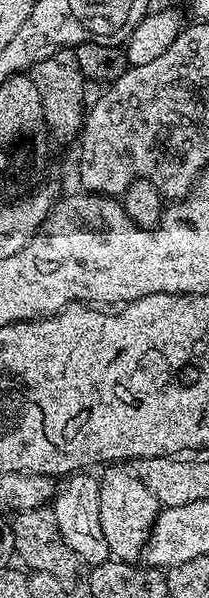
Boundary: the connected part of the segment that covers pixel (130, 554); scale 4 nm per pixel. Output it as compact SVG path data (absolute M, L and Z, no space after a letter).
M119 465L106 468L104 475L98 476L99 492L101 493L101 530L105 533L112 556L120 563L135 563L141 552L146 548L147 537L151 533L151 526L159 515L161 504L137 477Z

